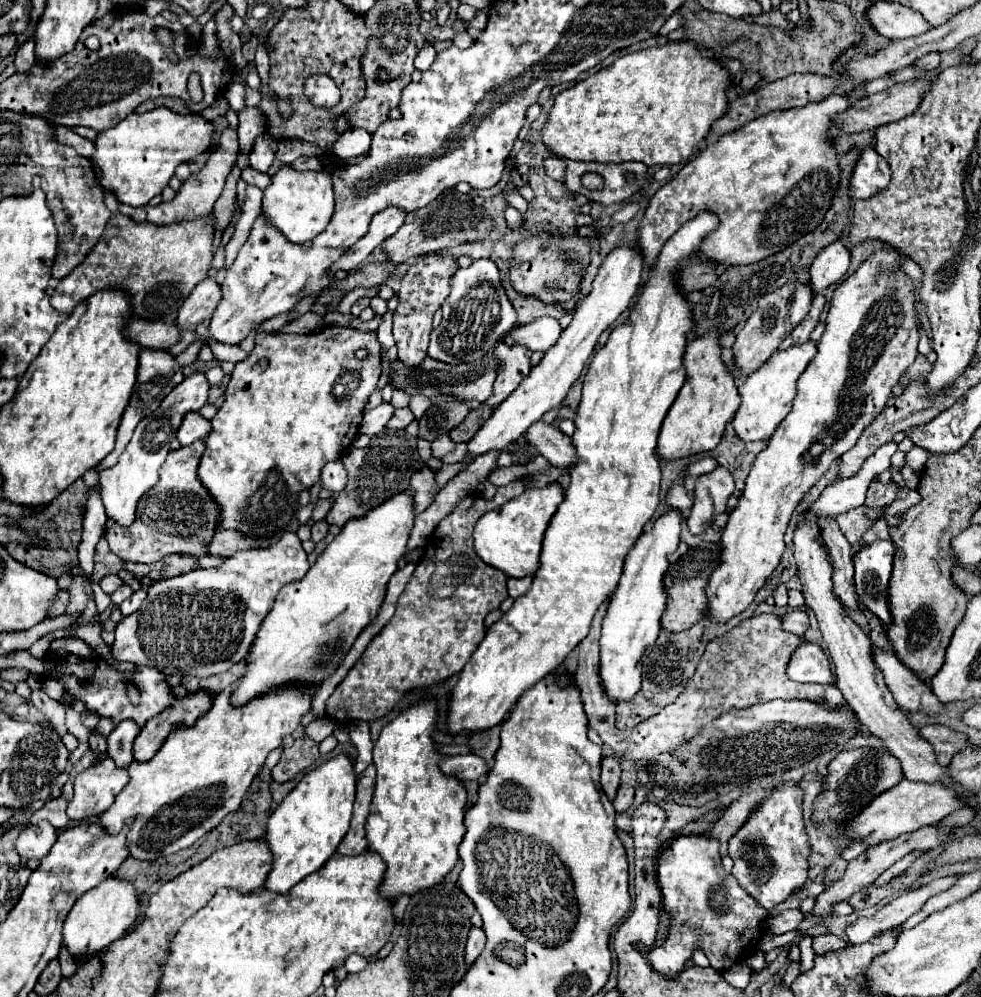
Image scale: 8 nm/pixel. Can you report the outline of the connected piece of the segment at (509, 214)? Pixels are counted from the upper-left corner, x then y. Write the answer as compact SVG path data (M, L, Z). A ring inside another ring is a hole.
M511 205L506 208L505 220L512 229L518 229L522 225L522 217L519 212Z

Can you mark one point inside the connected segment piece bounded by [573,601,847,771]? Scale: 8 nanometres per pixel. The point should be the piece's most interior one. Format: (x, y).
(747, 666)

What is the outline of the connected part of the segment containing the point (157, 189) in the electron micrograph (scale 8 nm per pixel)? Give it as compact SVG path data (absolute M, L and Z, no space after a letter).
M157 107L141 115L131 113L131 117L125 117L123 121L119 121L119 125L99 133L95 139L95 151L89 159L93 163L93 173L97 177L97 183L101 185L103 191L111 191L119 203L125 203L131 207L143 207L155 195L161 195L163 187L167 187L179 163L187 163L189 159L209 149L211 133L213 133L213 125L199 115L177 115L167 107Z

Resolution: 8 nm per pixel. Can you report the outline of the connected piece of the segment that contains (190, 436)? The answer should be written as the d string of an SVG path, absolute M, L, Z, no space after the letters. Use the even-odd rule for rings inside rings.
M187 413L177 429L177 439L181 445L191 445L197 439L205 439L211 431L211 423L199 413Z

